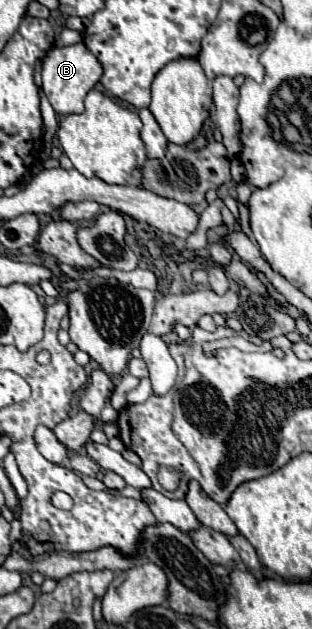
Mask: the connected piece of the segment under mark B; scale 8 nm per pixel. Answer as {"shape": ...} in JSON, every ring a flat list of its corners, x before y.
{"shape":[[83,42,71,44,71,46,53,46,45,60,43,60,43,92,49,98,51,106,59,116,65,114,79,114,83,110,83,98,85,94,101,80,101,62,89,54,87,46]]}

